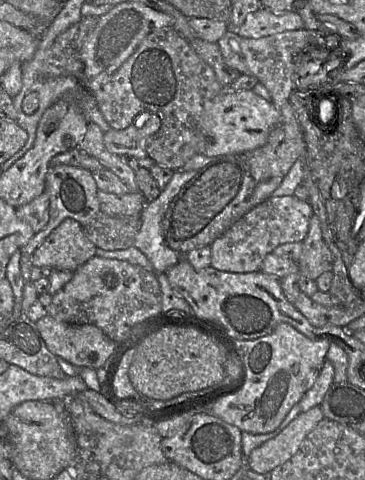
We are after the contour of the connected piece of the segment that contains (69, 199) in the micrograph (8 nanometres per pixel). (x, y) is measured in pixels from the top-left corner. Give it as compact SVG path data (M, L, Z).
M68 165L49 168L46 175L45 192L48 194L50 202L49 221L44 229L35 233L25 246L19 248L21 254L20 270L25 281L21 303L22 314L26 314L30 306L33 305L39 296L31 281L31 270L33 267L32 255L34 251L65 219L74 219L84 227L90 224L101 212L97 197L98 187L93 177L93 173L89 170Z

